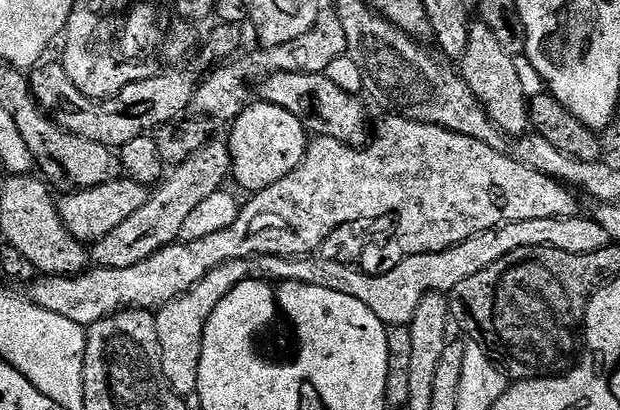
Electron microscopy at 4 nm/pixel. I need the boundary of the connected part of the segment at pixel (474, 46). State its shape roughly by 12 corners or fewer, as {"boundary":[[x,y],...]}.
{"boundary":[[473,22],[458,73],[505,137],[529,134],[517,60]]}

